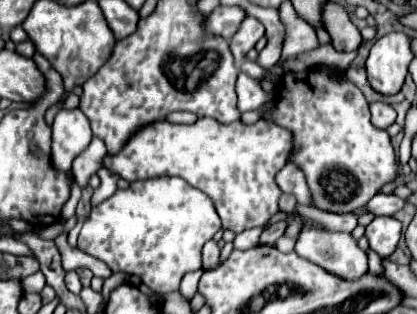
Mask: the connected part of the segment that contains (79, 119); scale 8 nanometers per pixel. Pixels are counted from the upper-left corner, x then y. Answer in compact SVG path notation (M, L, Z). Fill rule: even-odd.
M60 110L52 124L52 168L60 172L71 170L74 158L88 148L90 140L90 122L82 110Z

